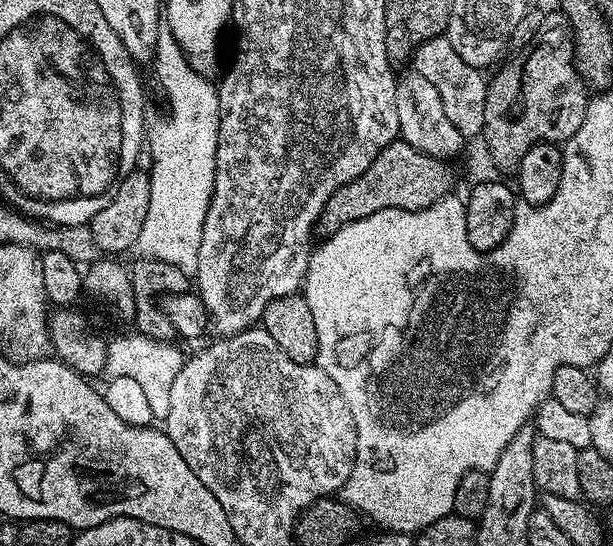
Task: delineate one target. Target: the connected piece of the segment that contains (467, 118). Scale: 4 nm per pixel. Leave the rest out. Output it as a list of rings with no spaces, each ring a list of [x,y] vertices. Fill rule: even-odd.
[[[444,35],[421,42],[413,52],[412,67],[439,92],[441,102],[444,103],[444,115],[455,124],[463,138],[477,138],[483,129],[484,108],[487,103],[488,81],[483,72],[465,63]]]

